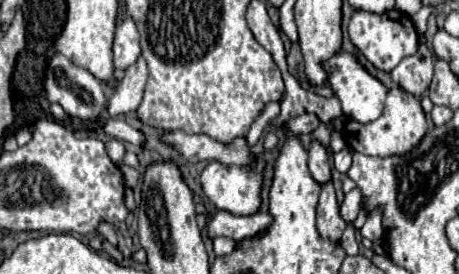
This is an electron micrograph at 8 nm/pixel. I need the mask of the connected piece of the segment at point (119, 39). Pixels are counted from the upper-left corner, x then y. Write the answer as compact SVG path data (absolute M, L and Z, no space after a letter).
M128 16L114 34L112 44L112 62L116 70L126 70L130 64L134 64L140 58L140 44L138 44L138 28L134 20Z

